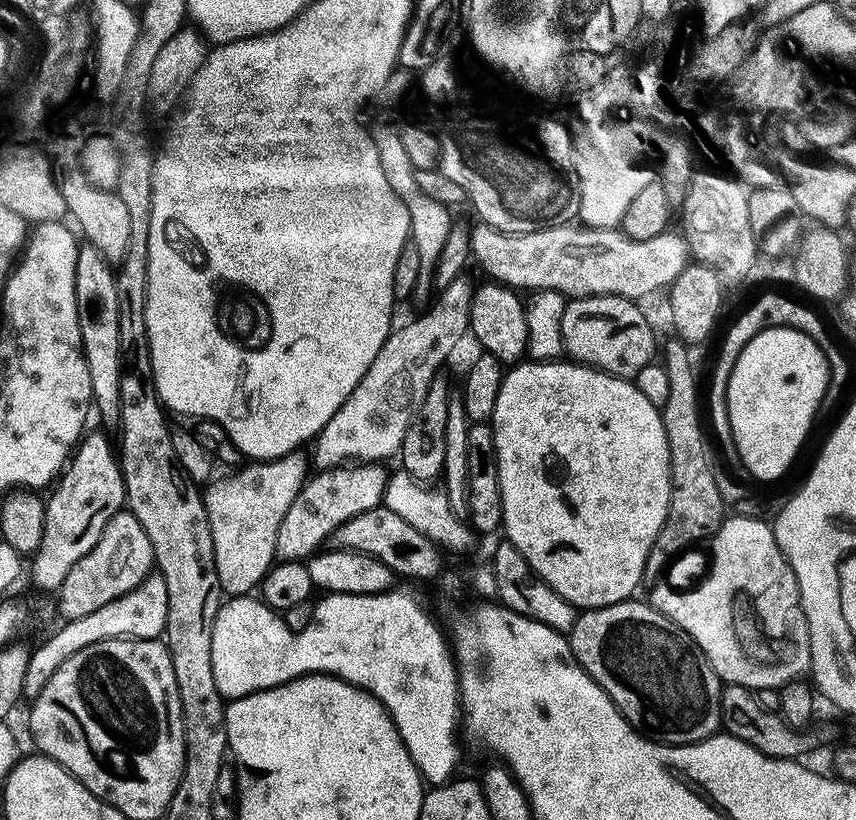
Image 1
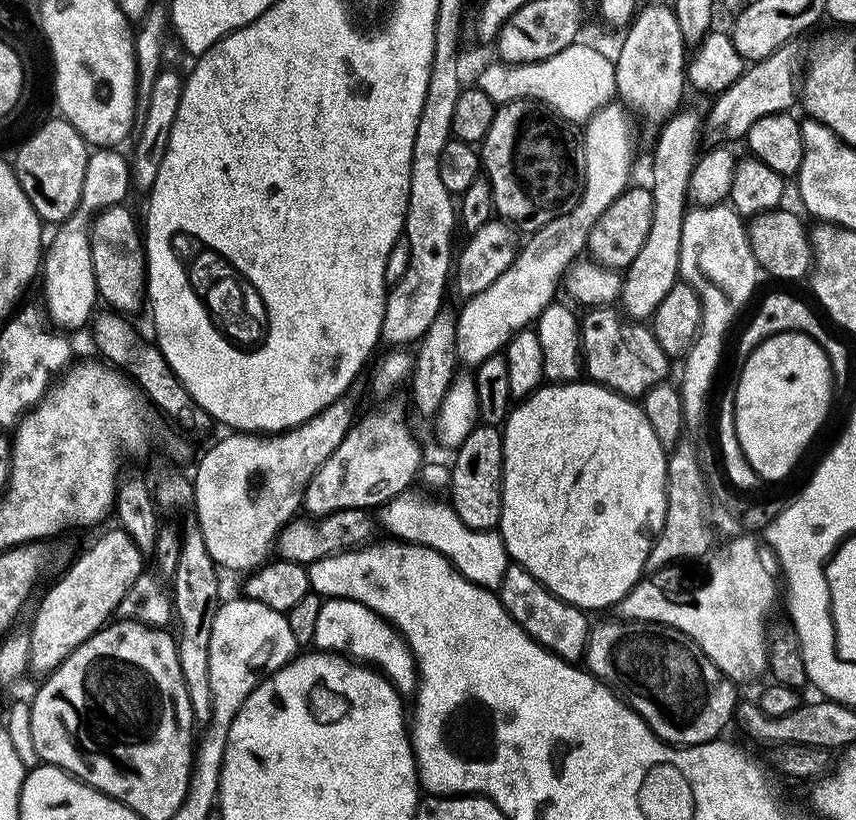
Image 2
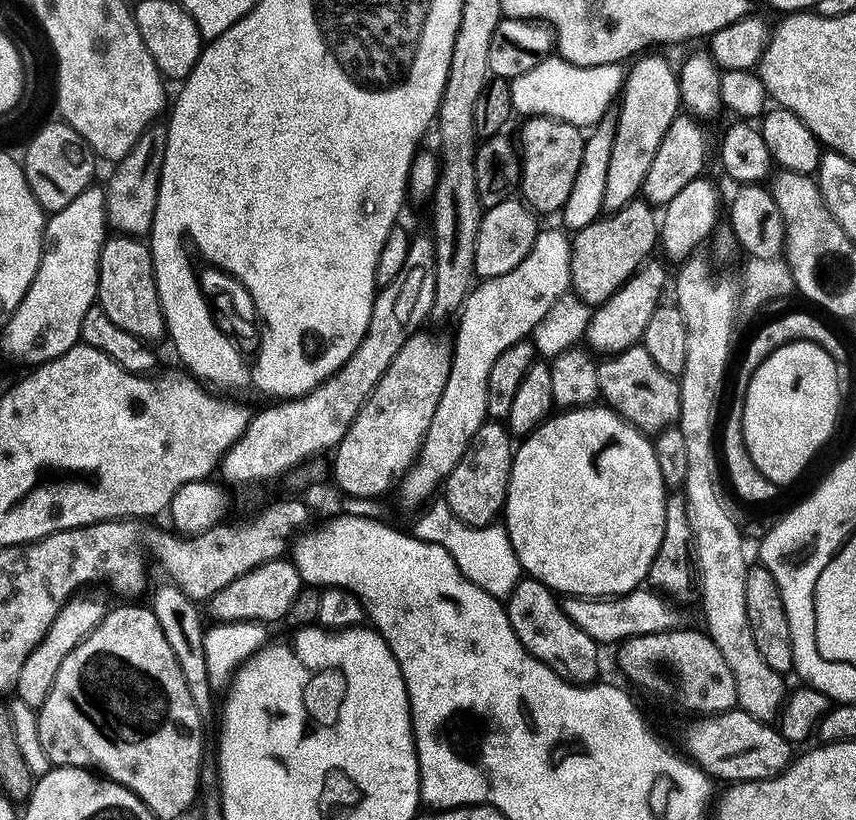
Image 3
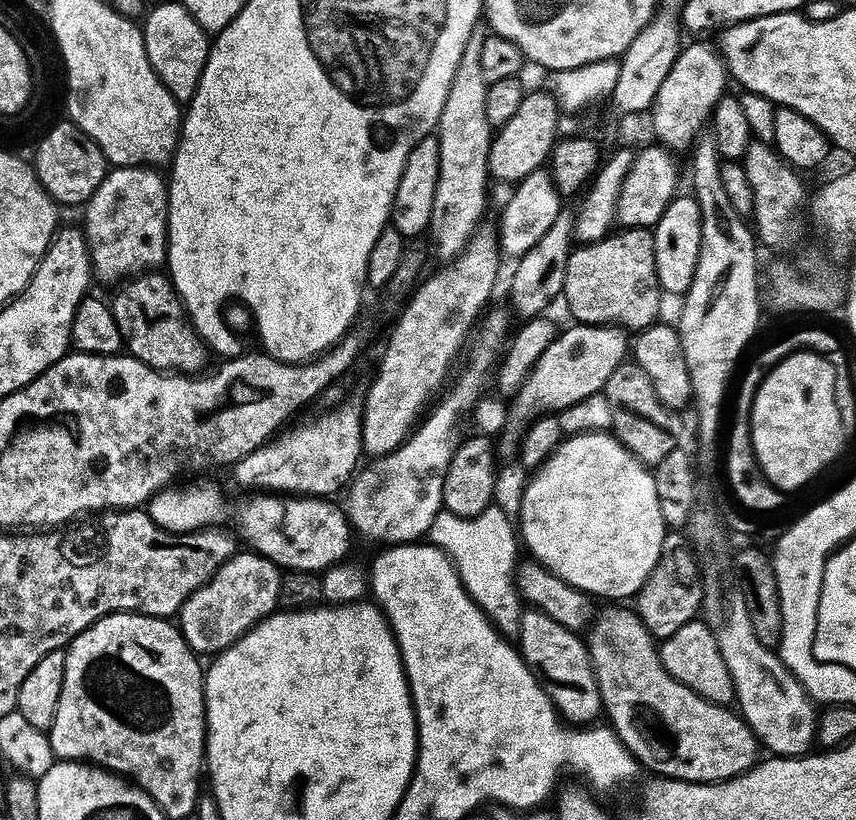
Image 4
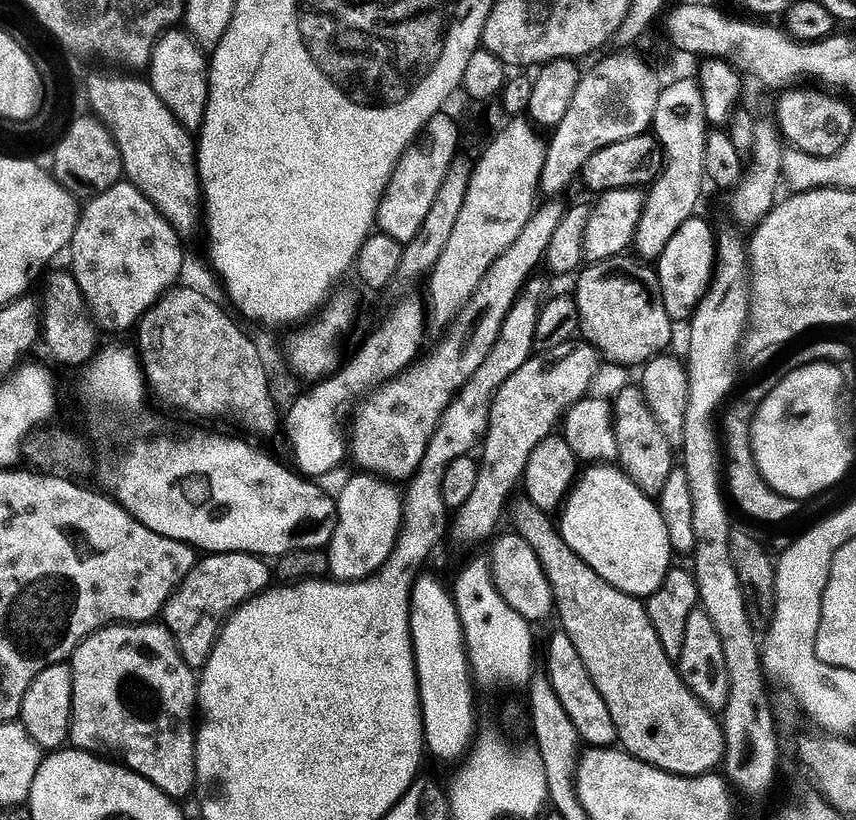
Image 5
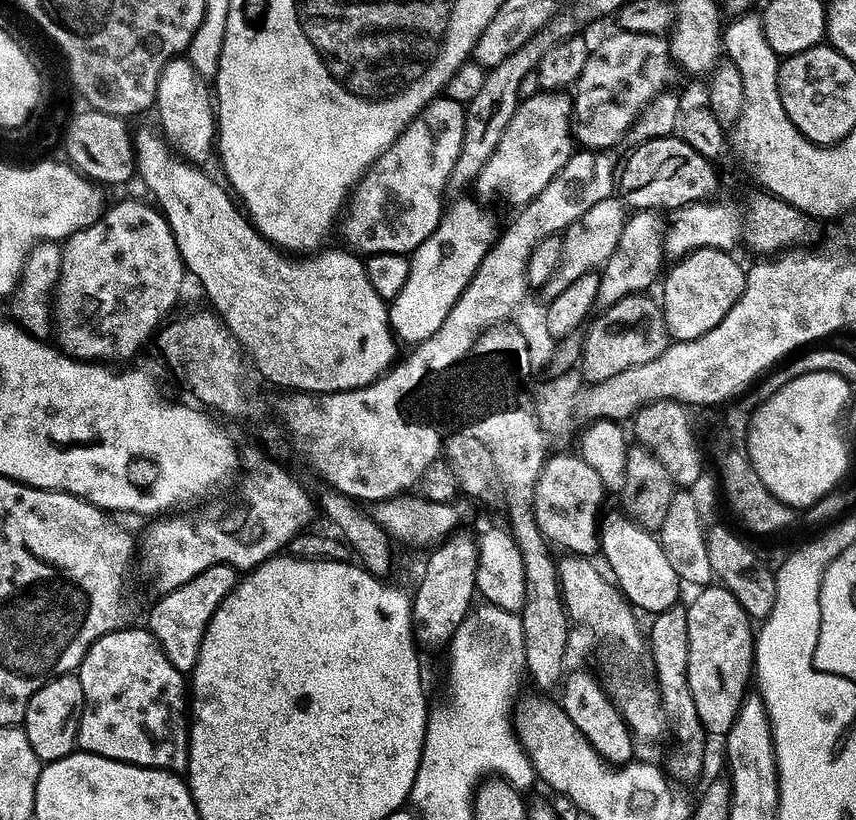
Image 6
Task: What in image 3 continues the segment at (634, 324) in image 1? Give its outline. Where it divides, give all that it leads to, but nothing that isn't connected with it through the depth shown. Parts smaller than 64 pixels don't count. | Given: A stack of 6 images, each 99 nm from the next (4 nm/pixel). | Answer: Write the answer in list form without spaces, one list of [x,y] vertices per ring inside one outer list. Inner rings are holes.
[[[642,346],[605,359],[600,369],[600,394],[603,403],[628,424],[645,434],[659,434],[680,422],[680,385],[677,377],[661,370]]]

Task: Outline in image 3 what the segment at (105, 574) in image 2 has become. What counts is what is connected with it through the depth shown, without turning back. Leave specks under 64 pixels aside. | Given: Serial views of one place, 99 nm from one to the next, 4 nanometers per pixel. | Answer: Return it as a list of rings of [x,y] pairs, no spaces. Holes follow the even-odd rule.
[[[83,599],[73,600],[65,606],[62,614],[58,614],[50,634],[46,634],[38,650],[34,650],[30,658],[26,658],[26,666],[22,666],[22,674],[18,674],[15,695],[20,702],[32,709],[43,708],[46,698],[50,698],[50,690],[54,690],[54,682],[58,682],[58,670],[62,670],[62,662],[66,662],[66,658],[74,654],[77,646],[104,621],[106,608],[103,608],[96,600]]]

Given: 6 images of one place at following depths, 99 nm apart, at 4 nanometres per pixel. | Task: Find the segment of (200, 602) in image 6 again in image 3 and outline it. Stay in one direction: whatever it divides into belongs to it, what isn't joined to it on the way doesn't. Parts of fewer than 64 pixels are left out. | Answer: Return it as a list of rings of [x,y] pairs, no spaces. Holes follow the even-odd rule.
[[[291,559],[275,560],[269,564],[258,566],[250,570],[242,578],[230,582],[222,594],[218,594],[210,601],[213,621],[222,624],[263,624],[273,626],[287,621],[290,608],[298,598],[302,589],[302,581],[296,565]]]

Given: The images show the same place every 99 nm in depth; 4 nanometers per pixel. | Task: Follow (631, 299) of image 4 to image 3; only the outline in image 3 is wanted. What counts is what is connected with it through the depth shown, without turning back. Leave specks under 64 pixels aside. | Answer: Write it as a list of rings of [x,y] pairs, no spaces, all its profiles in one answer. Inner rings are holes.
[[[637,198],[624,209],[605,215],[599,220],[595,220],[590,226],[586,226],[586,230],[575,233],[572,240],[571,291],[591,306],[601,306],[614,298],[649,262],[653,255],[651,252],[657,251],[660,242],[660,225],[657,209],[643,199]]]

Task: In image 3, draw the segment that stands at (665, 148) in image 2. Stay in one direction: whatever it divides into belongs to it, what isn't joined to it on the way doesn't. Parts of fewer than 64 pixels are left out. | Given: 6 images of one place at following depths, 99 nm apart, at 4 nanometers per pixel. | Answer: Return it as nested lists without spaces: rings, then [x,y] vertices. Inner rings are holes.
[[[655,260],[645,264],[634,279],[626,284],[614,298],[601,305],[594,313],[593,319],[585,335],[585,341],[596,351],[606,352],[605,355],[613,356],[637,347],[644,339],[646,327],[658,308],[663,303],[664,290],[670,284],[665,266]]]

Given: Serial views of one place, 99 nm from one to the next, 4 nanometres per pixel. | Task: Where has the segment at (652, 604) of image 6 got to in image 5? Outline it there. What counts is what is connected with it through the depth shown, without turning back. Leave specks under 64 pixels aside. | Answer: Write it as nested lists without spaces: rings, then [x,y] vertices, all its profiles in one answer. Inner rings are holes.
[[[592,466],[588,473],[577,479],[568,499],[562,505],[558,516],[560,537],[566,546],[574,550],[594,574],[606,578],[610,586],[622,590],[631,596],[647,598],[662,586],[669,568],[674,564],[674,553],[670,534],[666,534],[666,522],[660,513],[659,503],[645,494],[624,471],[616,466]]]

